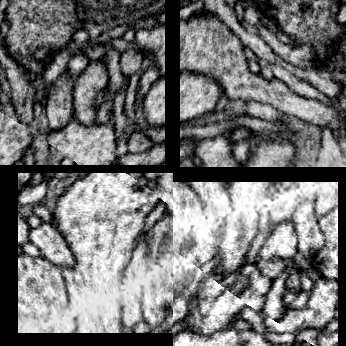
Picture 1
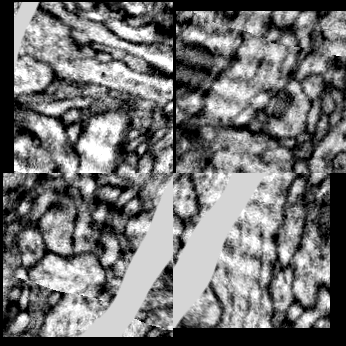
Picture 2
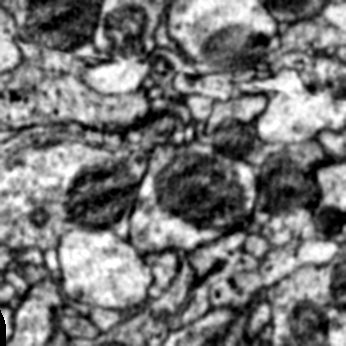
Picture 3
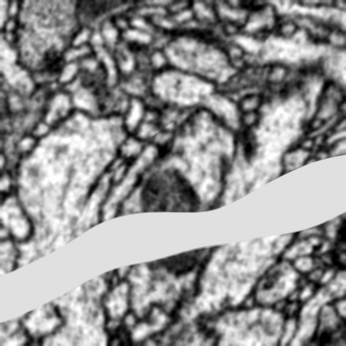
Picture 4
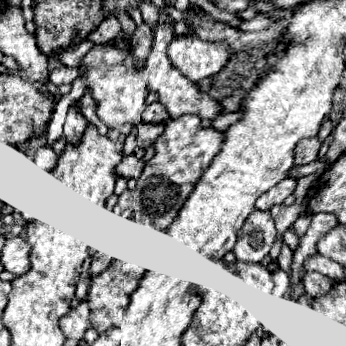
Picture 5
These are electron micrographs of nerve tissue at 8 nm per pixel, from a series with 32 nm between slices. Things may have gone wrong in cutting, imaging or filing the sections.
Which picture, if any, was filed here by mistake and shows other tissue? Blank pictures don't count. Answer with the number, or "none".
3

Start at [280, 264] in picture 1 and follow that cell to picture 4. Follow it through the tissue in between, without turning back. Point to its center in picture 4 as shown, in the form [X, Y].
[307, 266]

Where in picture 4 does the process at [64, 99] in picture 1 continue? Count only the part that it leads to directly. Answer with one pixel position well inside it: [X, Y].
[59, 108]

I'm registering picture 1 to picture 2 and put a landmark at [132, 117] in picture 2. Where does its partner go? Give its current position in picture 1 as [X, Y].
[303, 145]

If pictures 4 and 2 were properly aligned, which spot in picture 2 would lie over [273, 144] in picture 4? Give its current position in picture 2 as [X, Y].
[95, 162]

